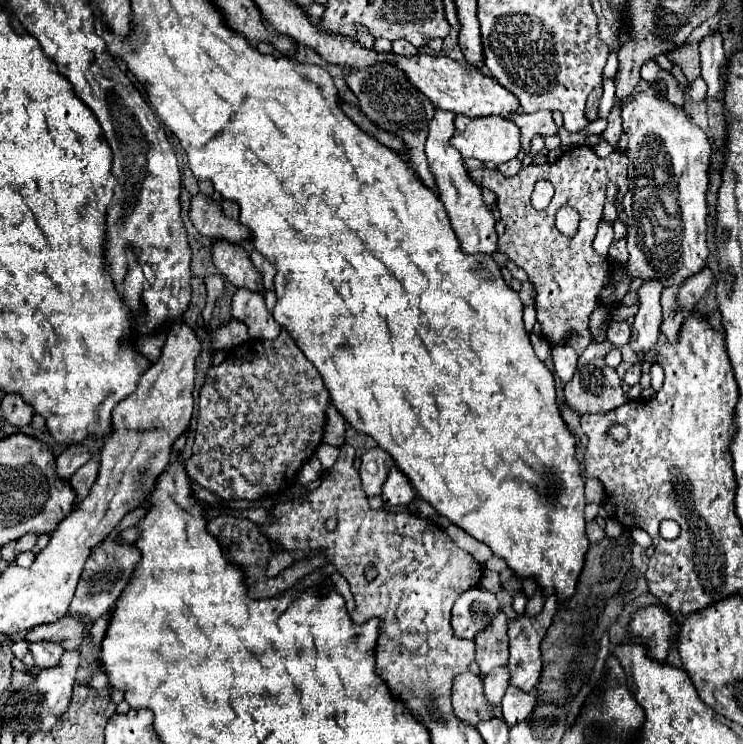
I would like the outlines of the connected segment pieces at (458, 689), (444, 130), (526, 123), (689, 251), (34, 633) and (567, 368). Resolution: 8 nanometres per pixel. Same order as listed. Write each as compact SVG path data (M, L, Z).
M469 671L455 677L451 699L455 715L469 725L477 725L479 721L495 717L495 707L485 699L481 677Z
M437 109L435 117L429 123L429 133L427 133L427 143L425 143L425 155L429 161L429 167L437 179L437 195L443 201L445 209L449 211L451 227L457 233L457 239L461 243L461 251L475 255L493 255L497 251L497 233L495 233L495 219L493 213L485 207L481 201L481 189L477 183L469 183L469 175L465 175L465 165L461 155L451 147L449 139L455 133L455 121L457 113L455 111L443 111Z
M535 111L535 113L509 113L507 119L511 119L521 129L521 149L533 159L536 165L547 162L546 156L531 150L531 139L539 135L555 135L559 129L553 123L551 111Z
M651 85L645 93L629 99L621 109L623 131L629 137L625 155L629 157L629 189L623 197L627 215L627 251L629 251L629 273L641 281L659 279L663 287L675 287L697 275L707 265L707 167L711 145L707 135L691 121L685 109L673 107L667 99L655 97L657 87Z
M65 615L55 623L39 625L27 633L27 643L55 641L61 643L67 651L81 647L83 639L85 639L85 623L73 615Z
M557 345L553 349L553 365L555 365L555 373L559 375L559 379L563 383L567 383L577 367L577 353L573 351L573 347L565 347L565 345Z

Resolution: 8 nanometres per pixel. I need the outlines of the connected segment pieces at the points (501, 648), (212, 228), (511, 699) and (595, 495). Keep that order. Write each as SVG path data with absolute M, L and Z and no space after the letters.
M499 611L493 621L475 635L475 645L477 645L477 665L481 667L481 675L487 675L491 669L507 665L509 659L509 645L507 645L507 617L503 611Z
M199 193L191 199L189 217L191 217L193 225L197 227L197 231L205 237L211 237L217 241L227 239L229 243L243 243L243 241L251 239L249 229L245 225L241 225L239 221L225 217L221 211L221 205L217 205L207 195Z
M511 685L501 701L505 723L515 725L515 723L525 721L531 715L531 711L535 709L535 705L537 705L537 699L531 693L525 693Z
M587 479L587 483L585 483L585 499L587 499L587 503L593 503L593 501L601 503L605 499L605 489L603 489L601 481Z

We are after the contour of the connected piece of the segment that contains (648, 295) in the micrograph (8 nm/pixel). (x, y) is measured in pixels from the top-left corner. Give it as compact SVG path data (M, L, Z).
M643 283L639 293L639 311L635 315L635 321L631 325L631 339L629 345L635 353L649 353L657 341L659 341L659 325L663 321L661 313L661 287L657 283Z

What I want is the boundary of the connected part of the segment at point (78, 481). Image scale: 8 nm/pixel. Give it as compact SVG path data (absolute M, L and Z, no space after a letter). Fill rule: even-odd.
M91 457L81 469L75 471L73 477L69 479L71 487L73 487L75 493L77 493L77 505L79 505L79 501L89 493L91 485L95 483L95 479L97 479L97 469L99 469L99 457Z

